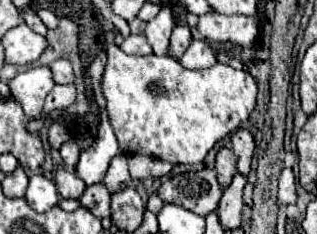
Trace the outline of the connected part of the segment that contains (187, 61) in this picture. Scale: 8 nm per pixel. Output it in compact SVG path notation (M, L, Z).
M192 40L188 50L184 52L184 56L180 58L180 64L190 70L210 68L216 64L216 54L204 40Z

